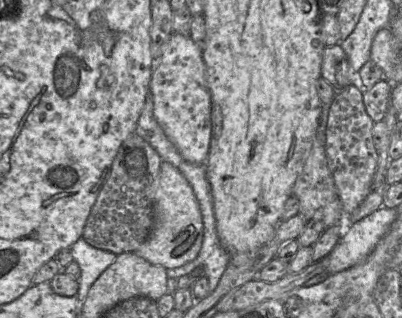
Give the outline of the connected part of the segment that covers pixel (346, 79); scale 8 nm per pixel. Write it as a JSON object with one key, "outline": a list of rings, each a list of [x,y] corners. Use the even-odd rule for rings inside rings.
{"outline":[[[339,44],[332,47],[326,47],[323,51],[321,63],[321,77],[329,82],[333,88],[338,91],[351,84],[364,92],[364,88],[359,79],[358,72],[354,72],[348,59]]]}

